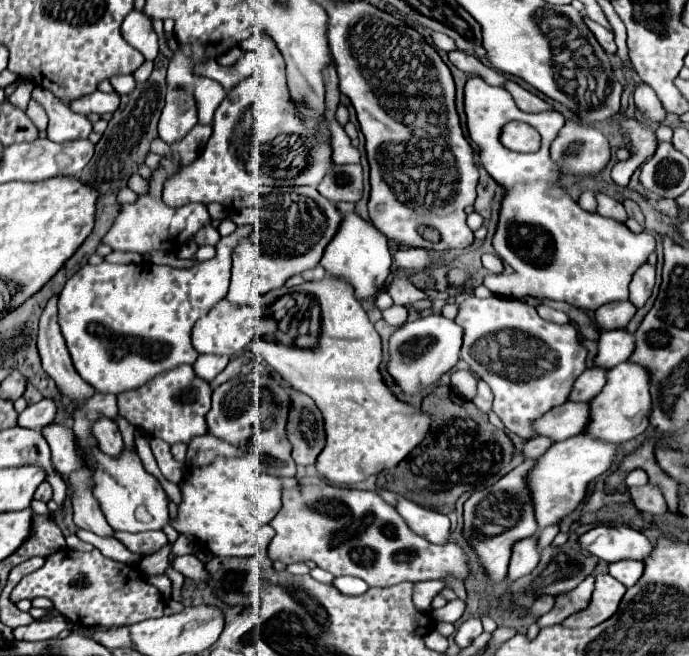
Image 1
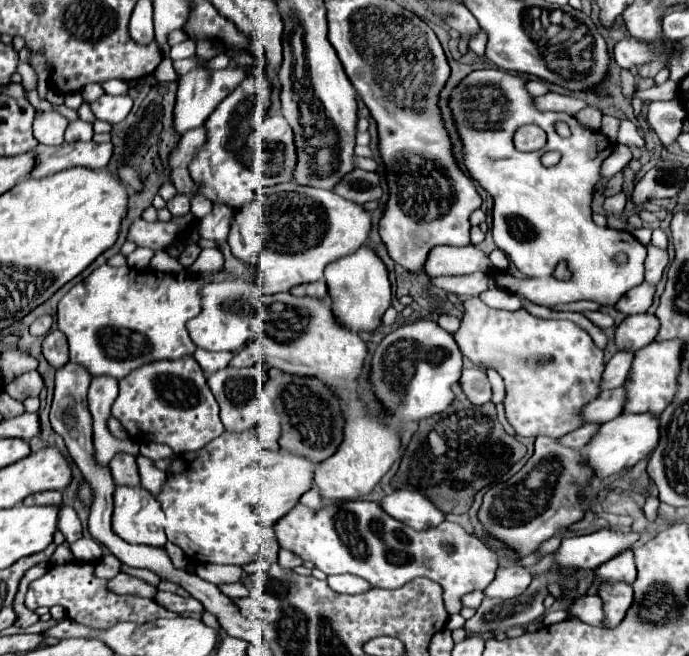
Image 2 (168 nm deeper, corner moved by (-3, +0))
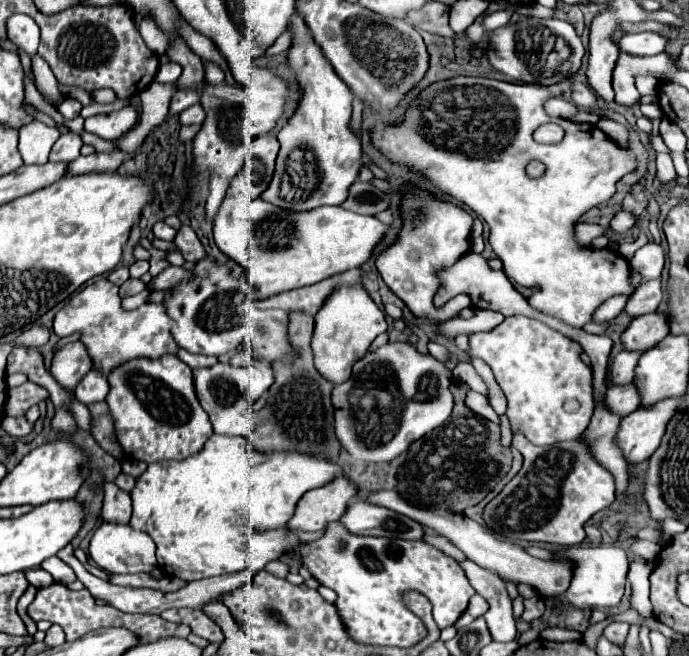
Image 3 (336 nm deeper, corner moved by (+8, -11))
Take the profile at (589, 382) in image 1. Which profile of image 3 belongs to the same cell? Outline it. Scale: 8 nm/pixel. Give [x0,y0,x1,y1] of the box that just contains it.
[610,352,642,384]

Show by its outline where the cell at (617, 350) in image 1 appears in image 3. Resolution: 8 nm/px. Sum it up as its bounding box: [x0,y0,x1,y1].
[622,312,668,350]

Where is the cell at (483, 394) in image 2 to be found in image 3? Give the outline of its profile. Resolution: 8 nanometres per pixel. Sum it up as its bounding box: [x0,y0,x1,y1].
[466,390,500,424]

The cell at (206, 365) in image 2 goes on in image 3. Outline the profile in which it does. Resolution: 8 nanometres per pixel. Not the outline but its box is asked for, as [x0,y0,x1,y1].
[178,350,218,370]

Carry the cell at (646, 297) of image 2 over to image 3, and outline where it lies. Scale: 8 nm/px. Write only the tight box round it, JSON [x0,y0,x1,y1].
[624,278,662,316]

